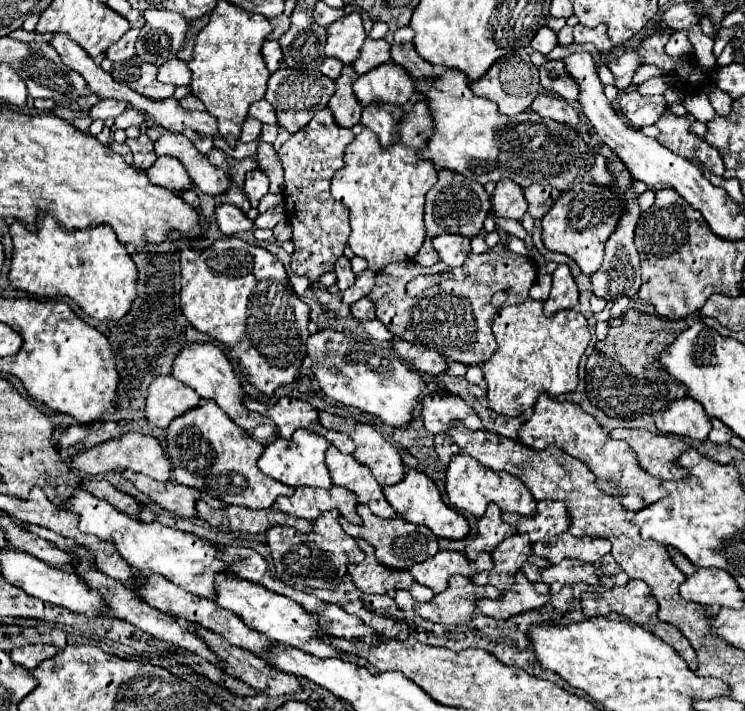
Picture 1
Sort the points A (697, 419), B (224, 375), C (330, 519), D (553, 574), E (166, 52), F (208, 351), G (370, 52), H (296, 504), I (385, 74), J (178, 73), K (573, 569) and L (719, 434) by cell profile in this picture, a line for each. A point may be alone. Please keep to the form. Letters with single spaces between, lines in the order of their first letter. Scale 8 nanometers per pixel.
A
B F
C
D K
E
G
H
I
J
L

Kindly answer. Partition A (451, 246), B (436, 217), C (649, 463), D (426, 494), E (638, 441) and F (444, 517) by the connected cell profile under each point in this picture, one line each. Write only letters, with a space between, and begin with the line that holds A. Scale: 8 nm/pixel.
A
B
C E
D F

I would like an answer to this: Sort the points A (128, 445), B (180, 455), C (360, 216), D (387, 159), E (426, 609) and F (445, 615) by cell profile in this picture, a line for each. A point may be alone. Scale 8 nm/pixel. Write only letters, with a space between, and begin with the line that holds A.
A
B
C D
E F

